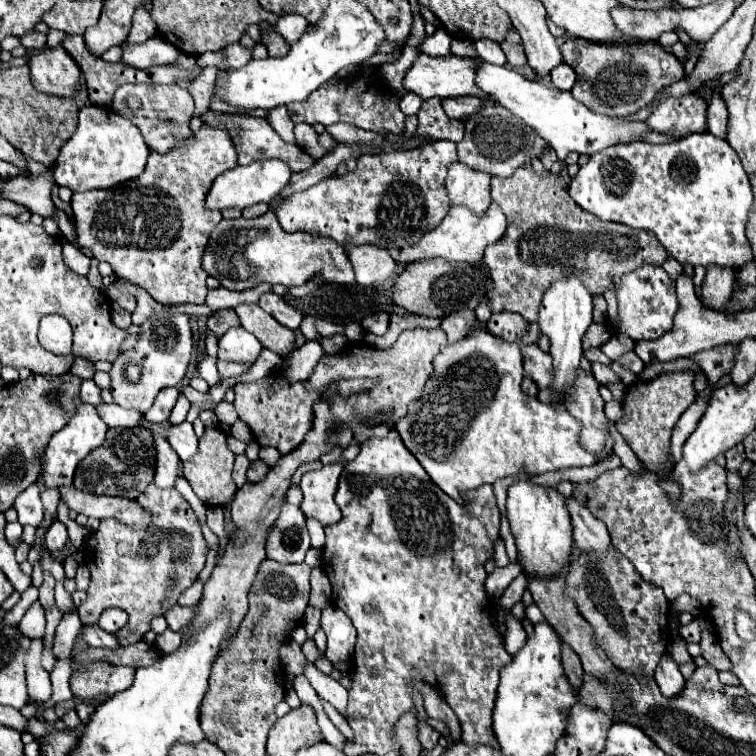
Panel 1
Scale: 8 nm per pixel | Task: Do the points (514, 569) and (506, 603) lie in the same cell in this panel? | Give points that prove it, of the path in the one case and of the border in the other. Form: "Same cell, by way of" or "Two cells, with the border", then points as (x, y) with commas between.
Two cells, with the border (496, 605), (497, 601), (505, 592), (505, 590), (509, 587), (511, 582), (519, 574), (521, 574), (522, 571), (524, 571)

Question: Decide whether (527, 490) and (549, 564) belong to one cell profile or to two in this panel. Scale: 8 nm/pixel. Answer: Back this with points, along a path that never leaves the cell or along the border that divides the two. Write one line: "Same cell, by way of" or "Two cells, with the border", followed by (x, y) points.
Same cell, by way of (543, 557)

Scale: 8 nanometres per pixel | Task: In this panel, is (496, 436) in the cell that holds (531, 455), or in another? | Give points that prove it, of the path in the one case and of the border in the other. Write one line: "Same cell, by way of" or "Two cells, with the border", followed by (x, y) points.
Same cell, by way of (512, 449)

